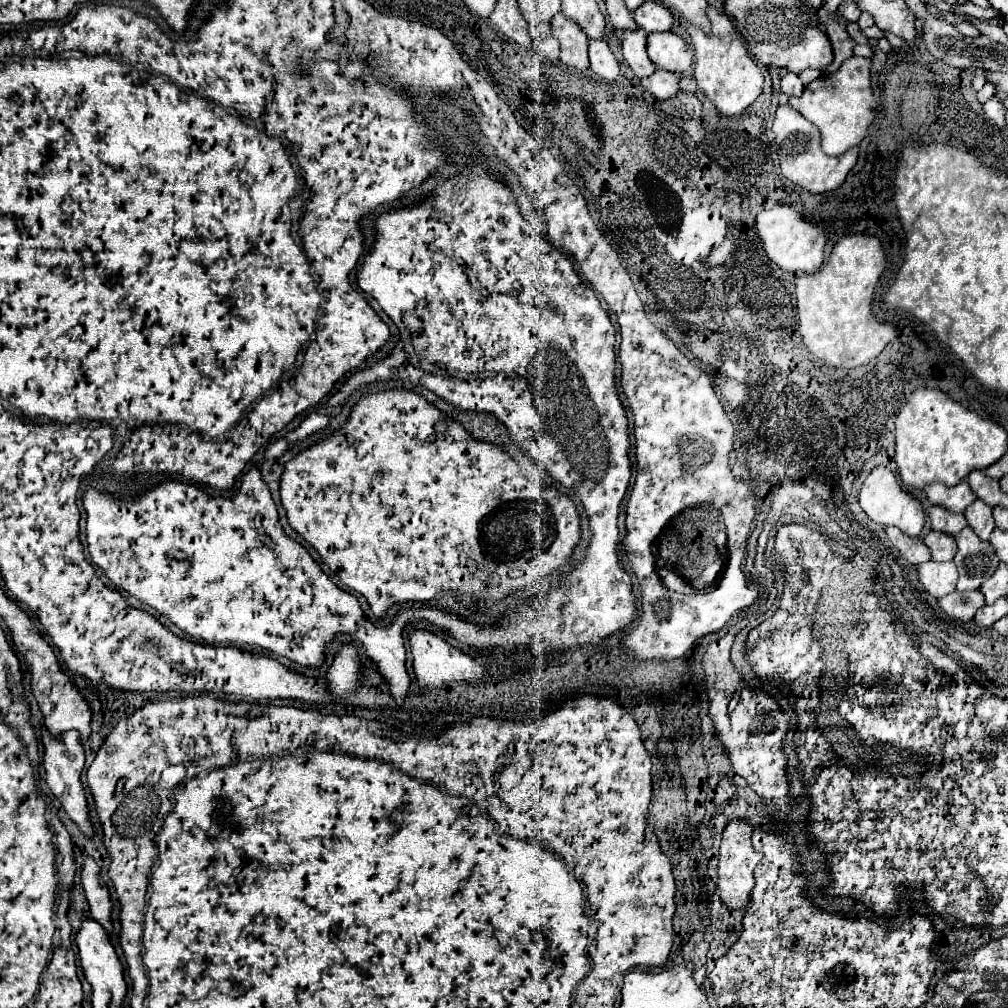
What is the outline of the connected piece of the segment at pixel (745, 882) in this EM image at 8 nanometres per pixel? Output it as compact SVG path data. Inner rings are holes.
M733 819L727 823L723 831L723 841L721 841L721 855L719 855L719 897L729 909L741 909L749 905L749 895L755 885L753 879L753 869L761 861L761 853L753 849L751 845L751 823L747 819Z

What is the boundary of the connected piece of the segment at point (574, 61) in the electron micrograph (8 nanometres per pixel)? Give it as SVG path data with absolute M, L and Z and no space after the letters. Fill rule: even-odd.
M557 13L551 19L551 29L561 43L561 61L579 71L587 69L589 67L589 59L587 59L589 37L585 35L585 31L581 31L581 27L577 27L577 23L567 19L563 13Z

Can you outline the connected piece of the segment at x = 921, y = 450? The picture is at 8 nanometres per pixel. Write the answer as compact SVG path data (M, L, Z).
M917 387L895 419L895 461L905 487L923 489L931 481L957 485L973 469L987 469L1003 457L1007 449L1007 431L953 401L939 389Z

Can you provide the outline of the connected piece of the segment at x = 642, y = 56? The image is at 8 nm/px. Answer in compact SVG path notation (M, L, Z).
M637 29L637 31L623 31L621 33L621 45L623 45L623 57L635 71L639 79L649 77L655 71L655 65L651 59L647 59L647 33Z

